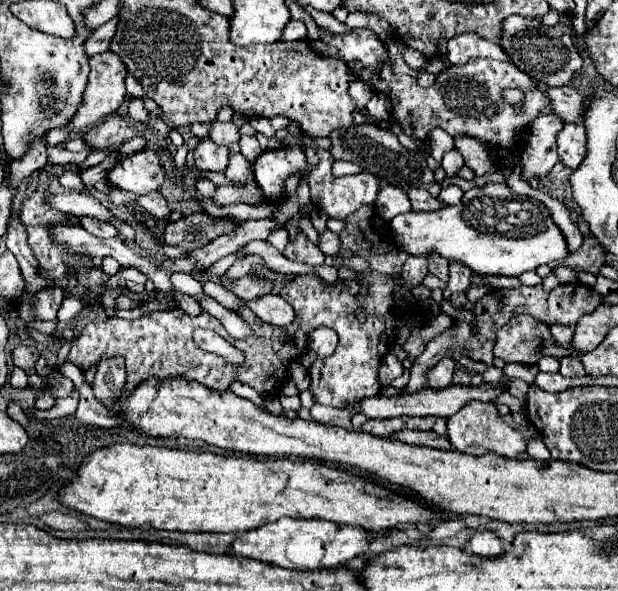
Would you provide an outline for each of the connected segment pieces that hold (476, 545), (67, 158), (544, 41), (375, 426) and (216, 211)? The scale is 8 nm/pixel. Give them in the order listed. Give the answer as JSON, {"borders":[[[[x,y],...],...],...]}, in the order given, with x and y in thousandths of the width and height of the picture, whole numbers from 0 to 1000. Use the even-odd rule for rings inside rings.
{"borders":[[[[793,898],[767,902],[767,909],[757,919],[757,929],[761,929],[764,939],[790,942],[790,946],[816,939],[816,919],[799,902],[793,902]]],[[[78,249],[78,269],[91,279],[107,279],[107,276],[123,276],[129,279],[142,262],[149,259],[149,252],[142,255],[129,255],[129,259],[113,259],[104,249]]],[[[822,29],[822,36],[816,36],[816,63],[809,76],[841,120],[874,137],[874,147],[919,144],[929,127],[939,127],[939,117],[942,117],[942,96],[922,63],[926,52],[913,39],[887,52],[877,52],[877,49],[880,46],[867,32]]],[[[641,706],[641,709],[595,709],[586,719],[586,729],[599,733],[605,739],[631,739],[641,729],[647,729],[650,723],[654,723],[654,712],[647,706]]],[[[320,338],[319,343],[338,362],[350,369],[377,365],[380,371],[390,374],[443,369],[437,347],[434,343],[426,345],[382,343],[361,350],[353,350],[346,347],[345,342],[332,338]]]]}

